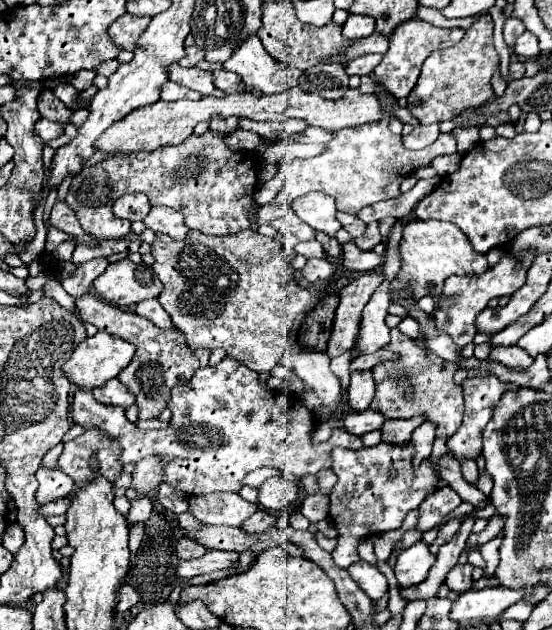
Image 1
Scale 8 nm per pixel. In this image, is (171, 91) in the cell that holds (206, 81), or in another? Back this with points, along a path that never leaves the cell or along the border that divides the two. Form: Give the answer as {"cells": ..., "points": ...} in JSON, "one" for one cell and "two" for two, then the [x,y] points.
{"cells":"two","points":[[169,80],[174,81],[174,83],[179,83],[184,87],[188,87],[188,89],[199,91],[200,93],[202,93],[203,96]]}

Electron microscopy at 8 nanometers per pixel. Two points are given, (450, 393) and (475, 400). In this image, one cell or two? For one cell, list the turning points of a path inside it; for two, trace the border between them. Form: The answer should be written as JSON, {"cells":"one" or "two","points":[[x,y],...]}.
{"cells":"two","points":[[461,385],[465,401],[463,421],[460,428],[446,443],[449,454],[457,462],[461,463]]}

